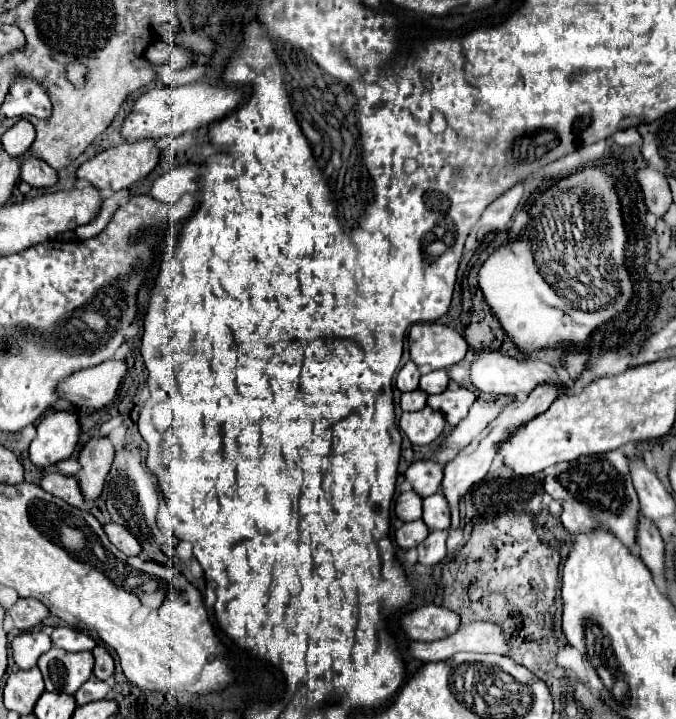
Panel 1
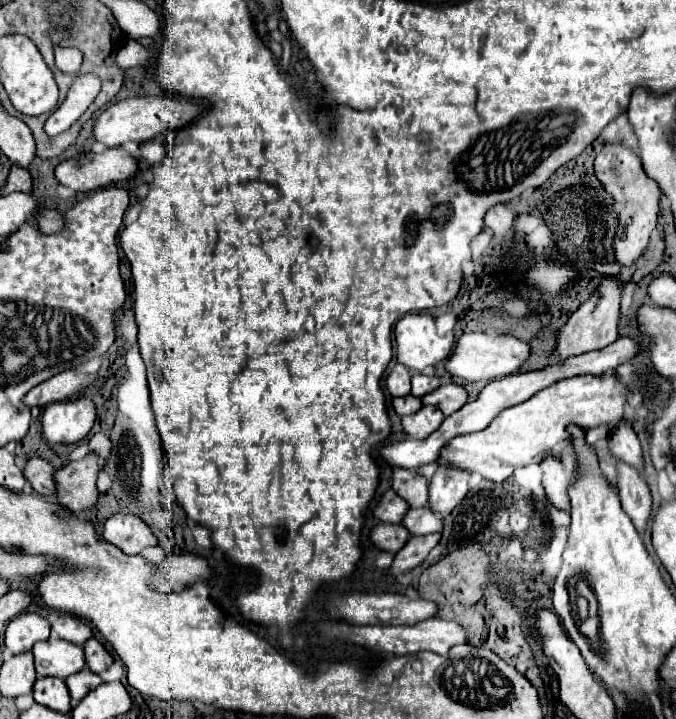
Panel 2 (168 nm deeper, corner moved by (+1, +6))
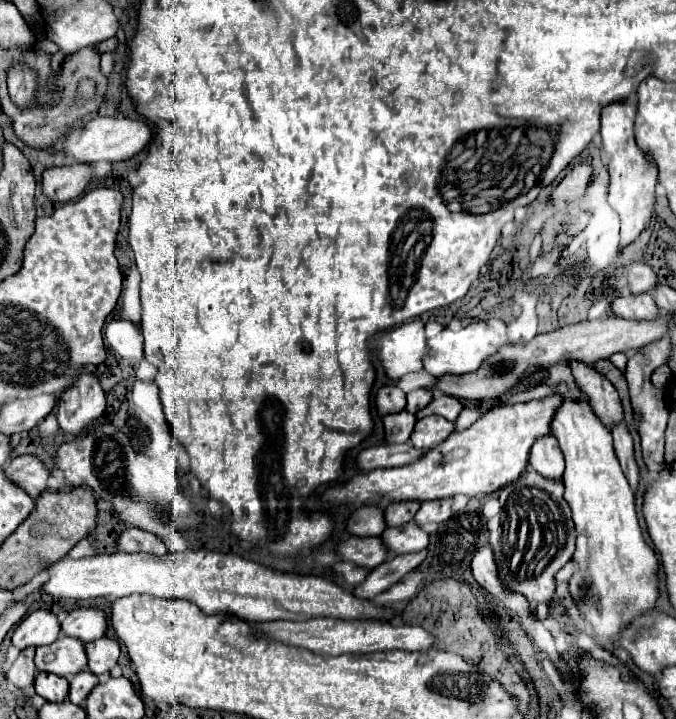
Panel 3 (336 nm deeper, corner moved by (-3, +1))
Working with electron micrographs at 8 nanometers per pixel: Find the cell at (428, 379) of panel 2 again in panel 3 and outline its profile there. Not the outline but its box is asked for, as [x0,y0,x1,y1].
[406,388,432,414]

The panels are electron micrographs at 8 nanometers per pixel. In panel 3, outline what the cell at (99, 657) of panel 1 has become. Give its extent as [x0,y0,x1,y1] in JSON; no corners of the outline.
[86,638,120,676]

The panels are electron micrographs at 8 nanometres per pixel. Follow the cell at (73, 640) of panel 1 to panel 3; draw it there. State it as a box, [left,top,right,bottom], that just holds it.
[62,608,108,644]

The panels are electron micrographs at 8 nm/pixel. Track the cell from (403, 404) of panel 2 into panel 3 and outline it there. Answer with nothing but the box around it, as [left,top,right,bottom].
[382,410,416,444]

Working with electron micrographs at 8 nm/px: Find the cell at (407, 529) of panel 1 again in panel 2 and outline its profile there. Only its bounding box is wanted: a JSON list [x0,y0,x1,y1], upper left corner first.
[370,523,410,553]

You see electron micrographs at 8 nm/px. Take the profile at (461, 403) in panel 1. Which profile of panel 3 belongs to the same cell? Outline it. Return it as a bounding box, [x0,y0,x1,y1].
[416,394,462,422]

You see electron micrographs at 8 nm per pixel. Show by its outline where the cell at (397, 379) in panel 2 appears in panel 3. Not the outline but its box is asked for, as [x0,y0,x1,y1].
[374,384,406,416]

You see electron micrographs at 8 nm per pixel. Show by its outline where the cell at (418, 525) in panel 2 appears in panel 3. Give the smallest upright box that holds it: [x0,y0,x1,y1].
[380,522,428,556]

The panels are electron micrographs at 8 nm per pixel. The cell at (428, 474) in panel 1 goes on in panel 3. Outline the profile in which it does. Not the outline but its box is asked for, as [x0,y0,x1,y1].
[384,504,420,526]

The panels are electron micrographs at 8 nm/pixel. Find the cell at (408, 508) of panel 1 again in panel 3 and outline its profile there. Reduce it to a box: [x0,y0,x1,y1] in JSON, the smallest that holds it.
[346,506,386,538]

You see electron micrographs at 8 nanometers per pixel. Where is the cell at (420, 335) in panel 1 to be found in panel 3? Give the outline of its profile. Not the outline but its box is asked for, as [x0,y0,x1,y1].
[374,320,426,380]

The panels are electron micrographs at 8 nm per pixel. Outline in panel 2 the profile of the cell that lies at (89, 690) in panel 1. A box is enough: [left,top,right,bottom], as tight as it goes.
[66,671,102,701]

